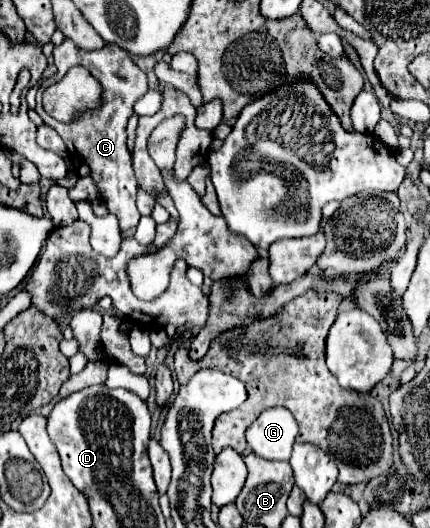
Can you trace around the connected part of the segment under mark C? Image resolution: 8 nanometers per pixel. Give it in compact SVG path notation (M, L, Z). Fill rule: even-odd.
M64 40L60 46L54 48L54 64L58 68L56 76L44 80L38 88L38 104L36 104L36 112L44 118L44 124L52 126L60 138L64 140L64 144L68 146L68 152L74 160L86 164L90 168L90 178L96 182L96 186L100 188L102 200L108 206L108 212L112 212L118 220L120 220L120 230L122 232L130 232L132 228L136 228L138 220L140 220L140 212L136 208L136 190L138 190L138 182L132 170L132 158L130 152L126 148L126 122L132 116L132 106L138 98L142 98L148 90L146 84L146 74L130 60L128 54L124 54L124 50L120 50L120 46L104 46L100 50L94 52L86 52L78 46L74 46L72 40ZM76 64L98 68L98 74L94 74L96 78L100 78L100 84L104 88L102 94L102 108L100 108L100 126L64 126L62 122L52 120L42 106L42 94L48 86L52 86L54 82L62 80L62 76Z

